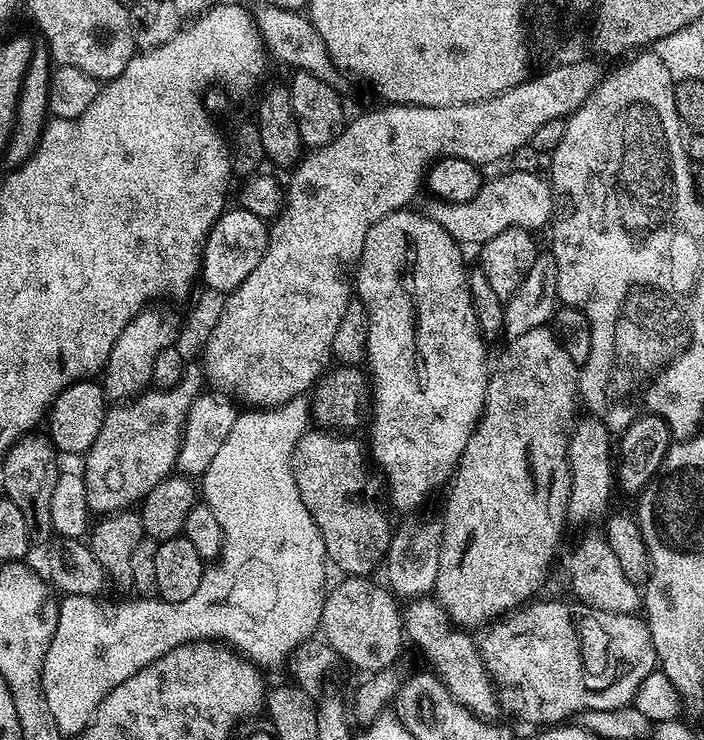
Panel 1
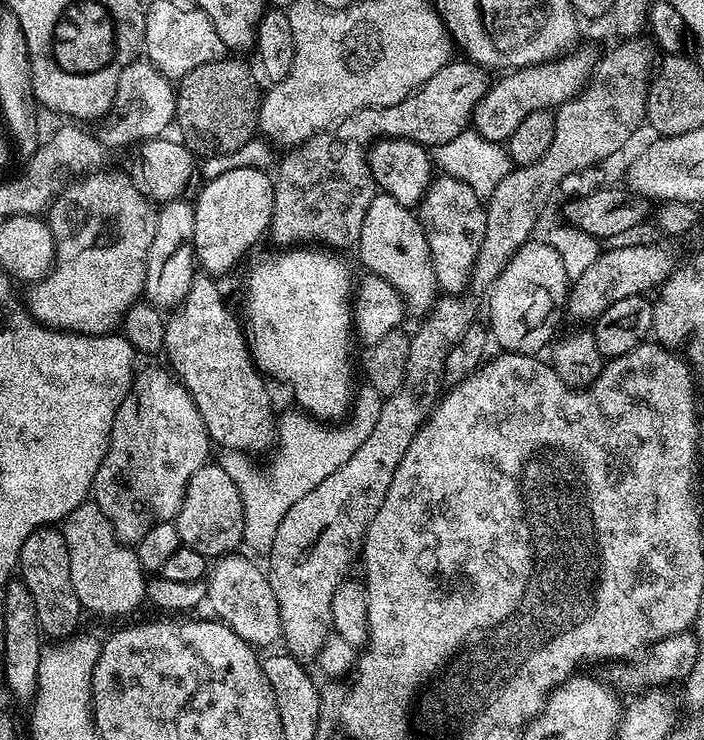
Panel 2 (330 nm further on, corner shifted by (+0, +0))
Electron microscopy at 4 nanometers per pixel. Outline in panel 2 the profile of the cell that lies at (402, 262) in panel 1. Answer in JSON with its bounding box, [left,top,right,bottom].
[358,194,438,314]

